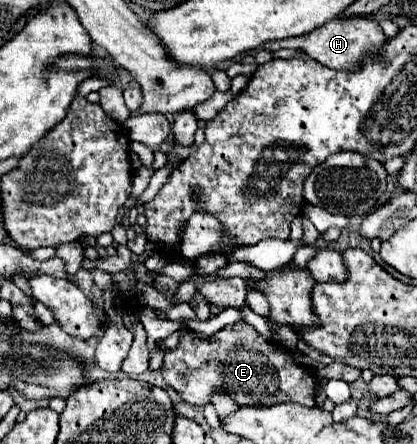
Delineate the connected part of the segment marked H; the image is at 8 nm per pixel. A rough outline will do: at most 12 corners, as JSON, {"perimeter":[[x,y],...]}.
{"perimeter":[[335,17],[263,47],[355,69],[387,41],[371,17]]}

